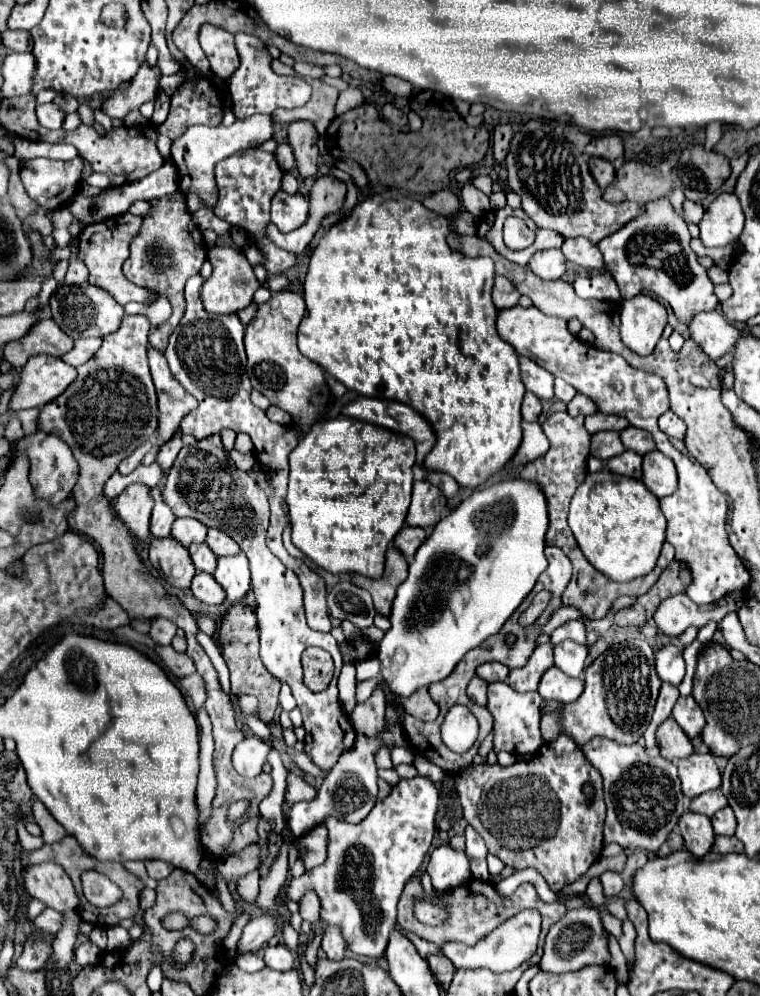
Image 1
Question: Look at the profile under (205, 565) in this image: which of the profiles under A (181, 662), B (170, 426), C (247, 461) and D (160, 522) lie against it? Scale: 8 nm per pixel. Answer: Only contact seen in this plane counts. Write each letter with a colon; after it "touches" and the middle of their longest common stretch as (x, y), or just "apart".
A: apart
B: apart
C: apart
D: apart

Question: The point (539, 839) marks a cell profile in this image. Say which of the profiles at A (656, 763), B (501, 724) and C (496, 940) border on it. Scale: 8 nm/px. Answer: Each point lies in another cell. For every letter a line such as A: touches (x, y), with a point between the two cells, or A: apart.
A: touches (602, 786)
B: touches (538, 749)
C: apart

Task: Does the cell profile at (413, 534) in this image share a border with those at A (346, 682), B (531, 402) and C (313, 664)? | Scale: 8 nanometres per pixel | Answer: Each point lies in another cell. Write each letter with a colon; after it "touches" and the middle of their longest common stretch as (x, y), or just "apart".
A: apart
B: apart
C: apart

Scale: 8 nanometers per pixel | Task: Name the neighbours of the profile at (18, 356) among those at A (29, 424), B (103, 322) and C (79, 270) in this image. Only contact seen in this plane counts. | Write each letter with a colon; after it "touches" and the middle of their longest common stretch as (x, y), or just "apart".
A: apart
B: touches (60, 327)
C: apart

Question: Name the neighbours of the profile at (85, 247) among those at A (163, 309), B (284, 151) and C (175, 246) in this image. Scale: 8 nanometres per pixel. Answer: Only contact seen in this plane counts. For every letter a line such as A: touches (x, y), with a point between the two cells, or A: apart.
A: touches (140, 302)
B: apart
C: touches (126, 258)

